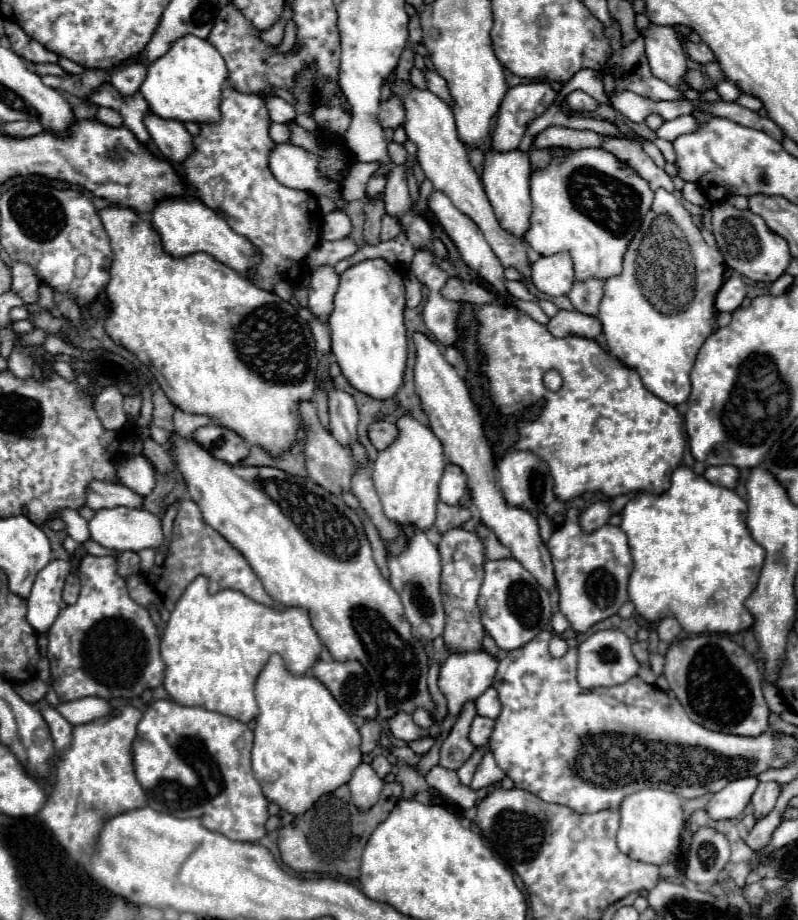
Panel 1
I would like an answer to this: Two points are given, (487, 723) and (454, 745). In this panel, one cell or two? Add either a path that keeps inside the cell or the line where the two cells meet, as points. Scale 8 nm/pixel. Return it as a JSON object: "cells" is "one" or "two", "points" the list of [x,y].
{"cells":"two","points":[[476,747],[473,744],[473,742],[469,740],[469,732],[471,729],[471,724],[475,719],[475,716],[478,715]]}

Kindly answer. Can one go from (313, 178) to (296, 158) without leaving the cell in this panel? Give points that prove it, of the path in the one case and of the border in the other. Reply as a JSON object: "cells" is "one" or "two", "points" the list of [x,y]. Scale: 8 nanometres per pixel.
{"cells":"one","points":[[304,168]]}

